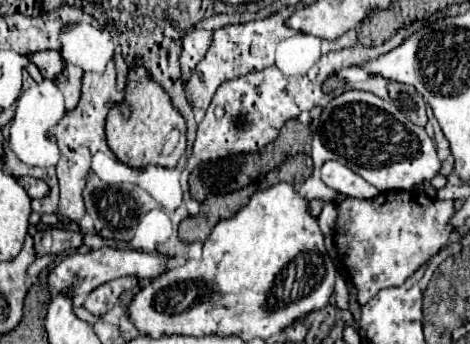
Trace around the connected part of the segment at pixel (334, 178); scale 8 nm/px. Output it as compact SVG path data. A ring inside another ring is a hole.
M334 160L326 162L320 168L320 180L328 188L332 188L332 190L336 190L340 194L354 196L354 198L370 200L370 198L376 198L380 194L372 184L366 184L358 174L350 172L350 168L346 168L346 166L342 166L342 164L334 162Z

